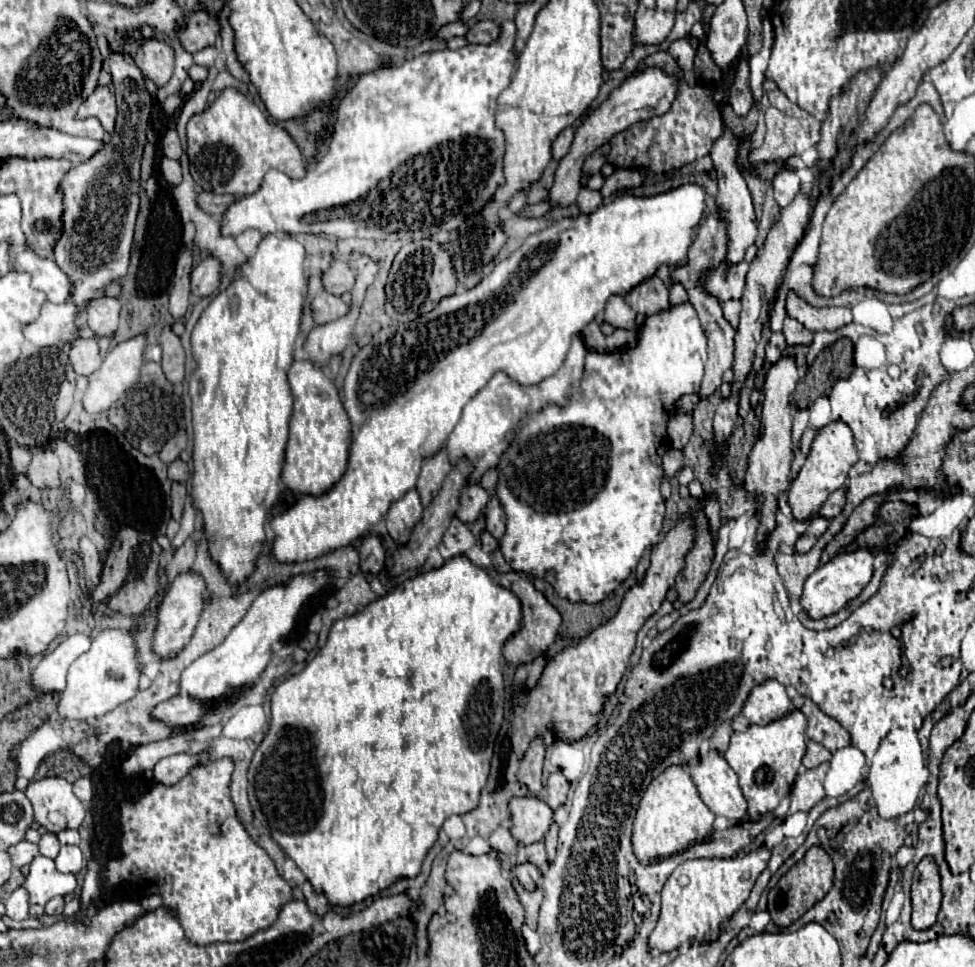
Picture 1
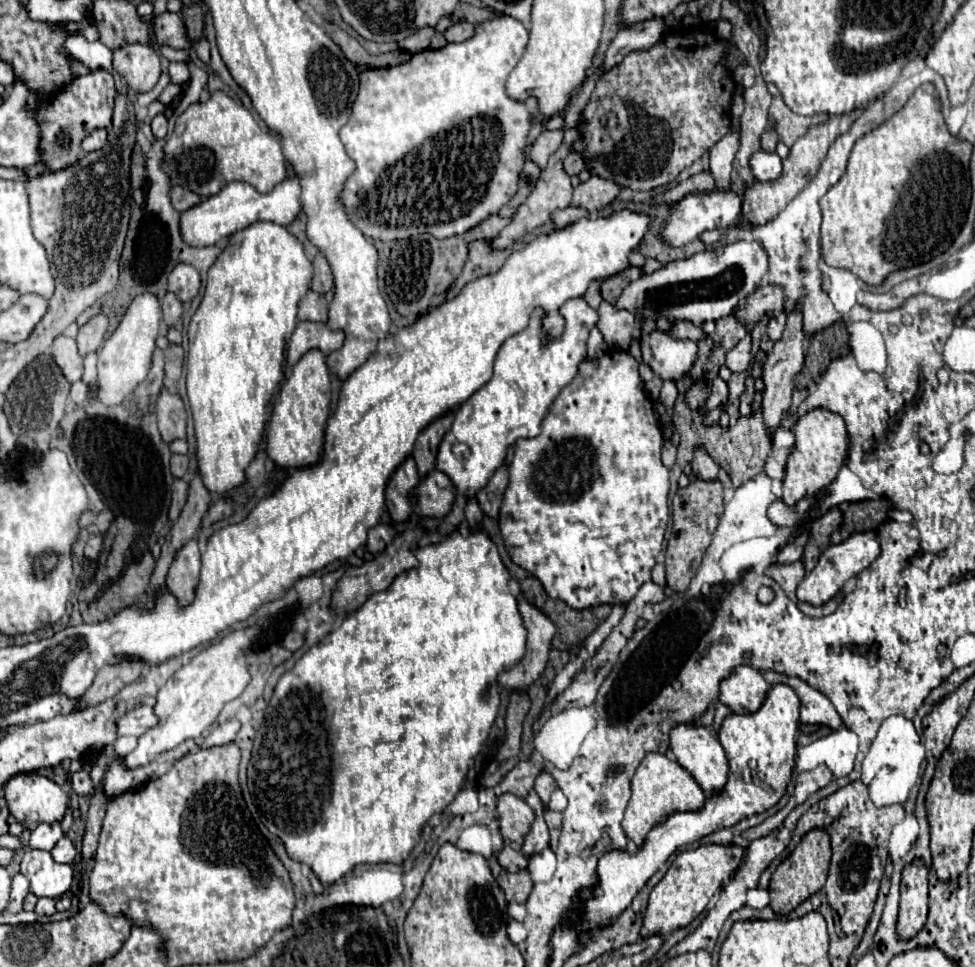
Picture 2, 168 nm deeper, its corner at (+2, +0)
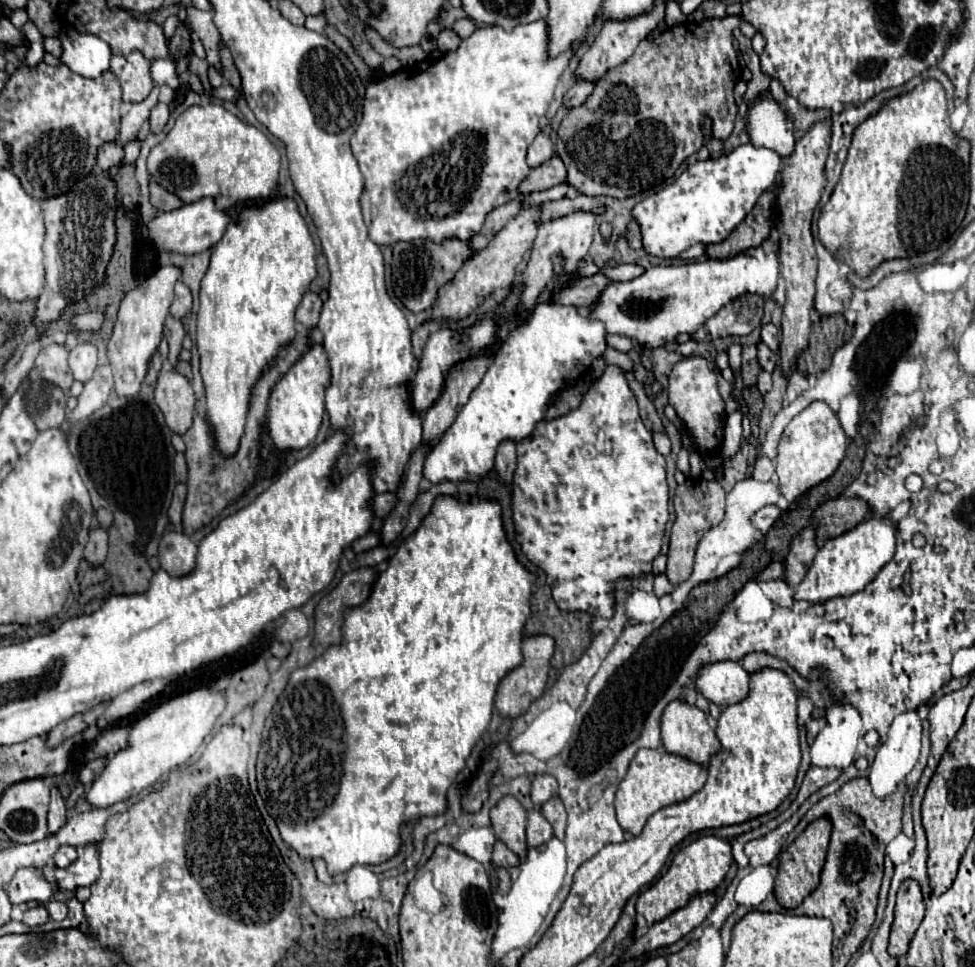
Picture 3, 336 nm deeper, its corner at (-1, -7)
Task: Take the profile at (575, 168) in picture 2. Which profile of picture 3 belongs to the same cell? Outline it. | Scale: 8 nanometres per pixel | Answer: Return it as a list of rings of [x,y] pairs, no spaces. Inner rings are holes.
[[[553,155],[547,163],[543,163],[539,167],[533,167],[529,171],[529,175],[519,185],[519,191],[521,193],[545,191],[545,189],[549,189],[553,185],[563,183],[565,177],[567,177],[567,169],[563,167],[563,161],[557,155]]]

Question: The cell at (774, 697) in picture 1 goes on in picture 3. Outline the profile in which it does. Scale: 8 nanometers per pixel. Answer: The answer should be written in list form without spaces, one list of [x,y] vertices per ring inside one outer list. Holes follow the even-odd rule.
[[[737,661],[705,663],[697,669],[695,685],[707,701],[729,707],[747,697],[749,673]]]

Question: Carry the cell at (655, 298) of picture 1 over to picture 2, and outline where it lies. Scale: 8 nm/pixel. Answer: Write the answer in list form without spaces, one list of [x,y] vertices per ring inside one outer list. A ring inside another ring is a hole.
[[[628,268],[628,272],[620,272],[620,276],[612,276],[612,280],[604,280],[602,286],[600,286],[600,288],[602,288],[602,298],[614,304],[614,302],[620,298],[622,290],[624,290],[630,282],[638,280],[642,274],[644,274],[644,272],[642,272],[640,268]]]

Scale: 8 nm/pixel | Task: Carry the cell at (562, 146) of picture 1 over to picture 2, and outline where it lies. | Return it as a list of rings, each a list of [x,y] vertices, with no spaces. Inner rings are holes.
[[[544,130],[538,136],[538,140],[534,142],[534,146],[532,146],[530,160],[536,162],[540,168],[546,168],[548,158],[560,148],[562,140],[564,140],[564,132],[562,130]]]

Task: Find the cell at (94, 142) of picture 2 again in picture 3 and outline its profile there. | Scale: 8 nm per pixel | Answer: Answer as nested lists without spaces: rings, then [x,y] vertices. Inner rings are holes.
[[[105,143],[99,149],[97,165],[101,169],[111,169],[113,165],[121,165],[121,163],[123,163],[123,145],[121,143]]]

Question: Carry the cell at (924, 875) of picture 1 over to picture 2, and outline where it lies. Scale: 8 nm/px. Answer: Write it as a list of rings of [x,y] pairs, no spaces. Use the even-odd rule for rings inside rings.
[[[912,862],[902,872],[898,934],[902,940],[914,938],[926,924],[928,916],[928,868]]]

